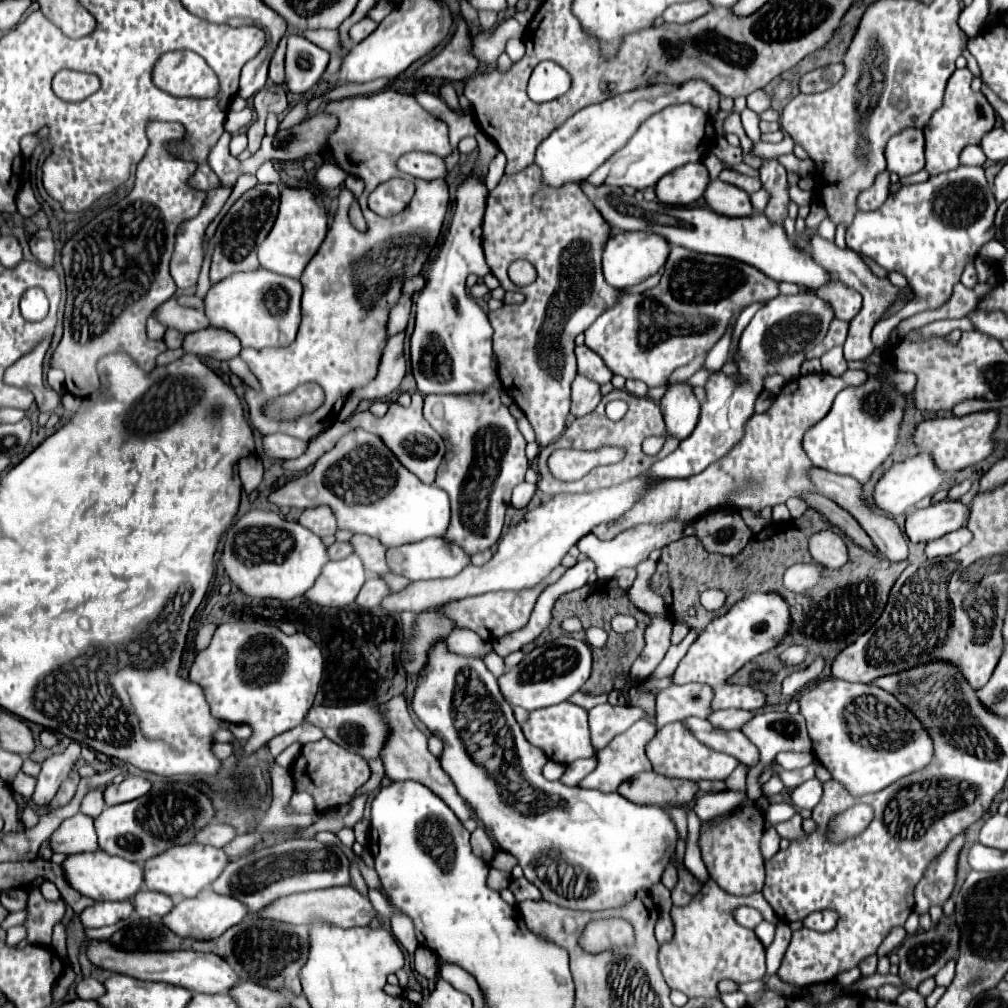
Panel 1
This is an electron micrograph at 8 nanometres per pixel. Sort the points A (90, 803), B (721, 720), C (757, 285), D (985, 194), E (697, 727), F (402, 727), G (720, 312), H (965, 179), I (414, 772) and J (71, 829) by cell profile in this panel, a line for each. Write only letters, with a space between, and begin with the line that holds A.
A
B
C G
D H
E
F I
J

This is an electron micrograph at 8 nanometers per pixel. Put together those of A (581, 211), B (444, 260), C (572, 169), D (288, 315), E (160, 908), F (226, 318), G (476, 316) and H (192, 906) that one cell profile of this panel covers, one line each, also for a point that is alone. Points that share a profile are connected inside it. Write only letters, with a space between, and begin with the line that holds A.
A
B G
C
D F
E
H

